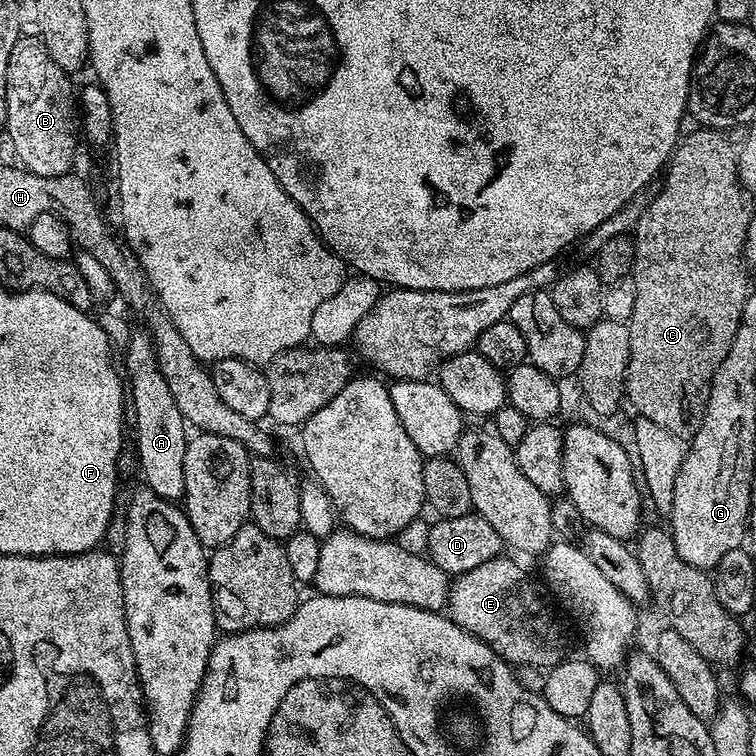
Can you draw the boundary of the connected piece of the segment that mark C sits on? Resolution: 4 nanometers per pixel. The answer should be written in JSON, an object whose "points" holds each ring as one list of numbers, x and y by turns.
{"points":[[703,126,695,129,683,137,677,143,676,149,672,152,672,158,666,165,662,181,664,185,659,185,656,197,646,206,646,214,636,224,634,229,634,239,636,249,634,250,634,266,630,277,632,284,632,320,627,321,630,330,630,362,626,370,624,379,624,391,627,403,632,403,637,408,640,416,645,416,649,420,662,426,671,434,681,438,691,438,702,426,702,418,706,414,708,405,708,395,714,374,718,366,722,366,722,358,730,351,730,342,734,342,734,334,738,334,738,318,742,318,742,306,746,302,750,285,748,285,749,269,744,263,744,243,746,242,746,230,748,229,748,218,750,209,744,205,746,192,740,185,739,174,736,172,737,149,727,140,723,131,706,128]]}

